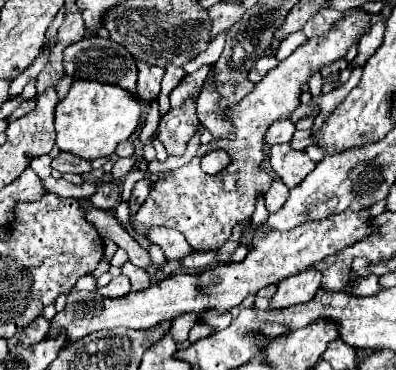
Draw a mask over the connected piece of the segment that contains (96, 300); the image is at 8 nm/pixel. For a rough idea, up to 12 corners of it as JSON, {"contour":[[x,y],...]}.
{"contour":[[370,210],[264,230],[254,250],[116,300],[74,290],[48,336],[68,342],[186,312],[222,314],[374,232]]}

